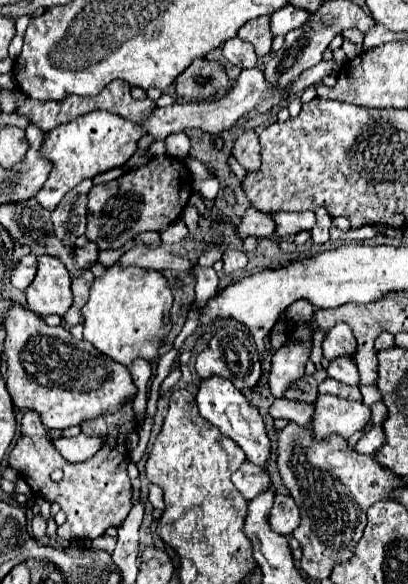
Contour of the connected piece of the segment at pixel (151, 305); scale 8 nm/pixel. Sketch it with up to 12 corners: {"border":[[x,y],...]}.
{"border":[[109,266],[81,308],[83,340],[123,366],[171,330],[163,272]]}

